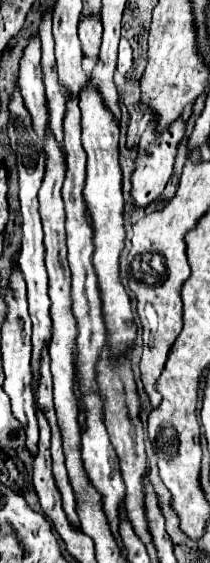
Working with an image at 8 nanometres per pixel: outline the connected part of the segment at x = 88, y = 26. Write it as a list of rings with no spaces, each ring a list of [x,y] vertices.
[[[81,18],[81,26],[79,26],[79,40],[81,40],[81,48],[83,48],[85,56],[87,56],[87,58],[91,58],[93,62],[97,62],[97,60],[99,60],[101,34],[103,34],[101,18]]]

